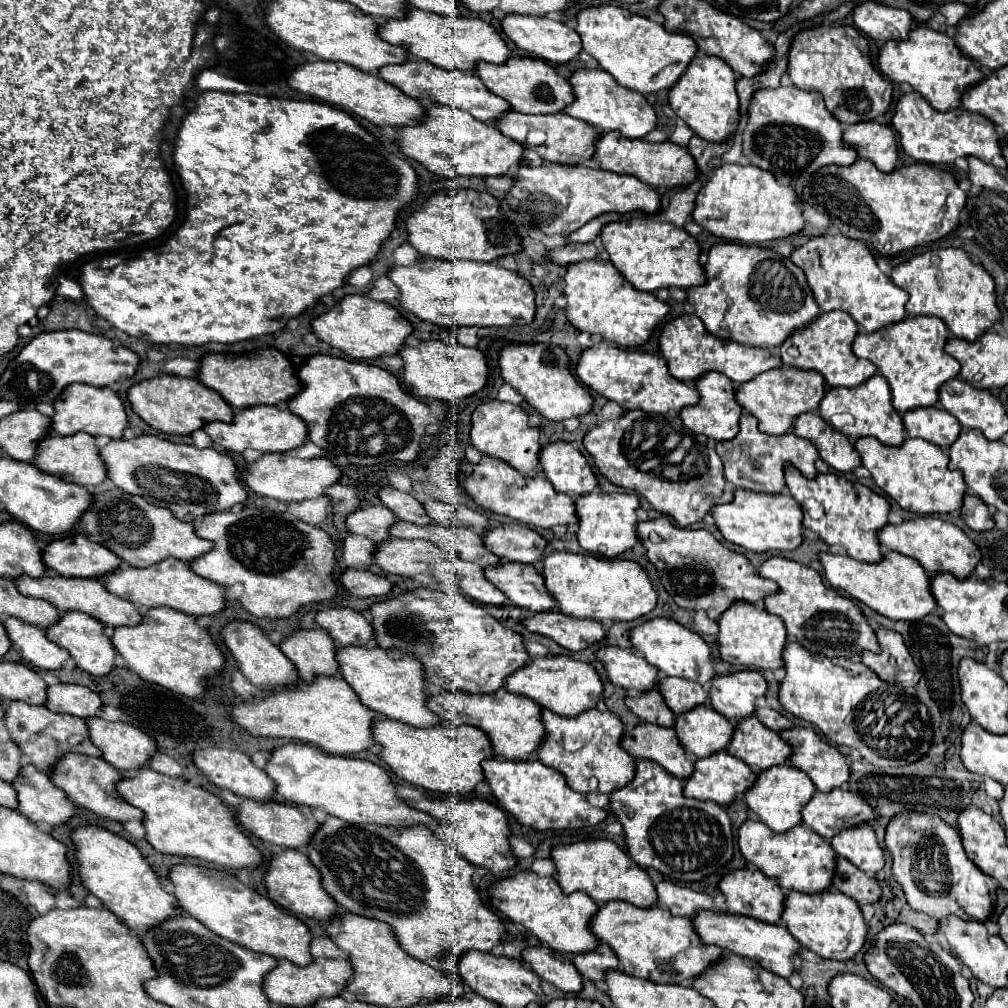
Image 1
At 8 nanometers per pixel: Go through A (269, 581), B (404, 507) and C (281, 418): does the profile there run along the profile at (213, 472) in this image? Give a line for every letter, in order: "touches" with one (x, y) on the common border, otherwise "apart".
A: touches (210, 514)
B: apart
C: touches (219, 448)

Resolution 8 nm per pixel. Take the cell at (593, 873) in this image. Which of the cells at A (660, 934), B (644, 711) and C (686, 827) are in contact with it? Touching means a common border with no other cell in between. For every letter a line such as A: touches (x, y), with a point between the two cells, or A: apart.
A: touches (629, 904)
B: apart
C: touches (634, 860)

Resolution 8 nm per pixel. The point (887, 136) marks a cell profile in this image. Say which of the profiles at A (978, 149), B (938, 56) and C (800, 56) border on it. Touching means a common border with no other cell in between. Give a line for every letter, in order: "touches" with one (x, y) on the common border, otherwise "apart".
A: touches (896, 135)
B: apart
C: touches (862, 121)

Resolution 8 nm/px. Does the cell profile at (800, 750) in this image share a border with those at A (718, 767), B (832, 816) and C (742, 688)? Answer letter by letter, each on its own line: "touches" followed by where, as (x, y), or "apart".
A: apart
B: touches (830, 791)
C: apart

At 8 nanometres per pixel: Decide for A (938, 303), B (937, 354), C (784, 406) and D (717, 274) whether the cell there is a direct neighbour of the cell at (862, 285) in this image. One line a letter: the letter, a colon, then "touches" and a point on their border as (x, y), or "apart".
A: touches (904, 291)
B: touches (883, 327)
C: apart
D: touches (807, 282)

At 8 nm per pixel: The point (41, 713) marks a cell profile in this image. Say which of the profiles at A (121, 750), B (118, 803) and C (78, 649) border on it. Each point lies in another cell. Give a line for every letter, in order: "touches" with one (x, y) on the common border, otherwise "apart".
A: touches (92, 741)
B: touches (73, 752)
C: apart

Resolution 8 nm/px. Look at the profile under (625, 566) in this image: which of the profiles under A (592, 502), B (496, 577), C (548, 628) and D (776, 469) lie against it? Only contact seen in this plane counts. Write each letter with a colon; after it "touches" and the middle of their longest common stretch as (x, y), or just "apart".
A: touches (603, 556)
B: touches (546, 587)
C: touches (577, 617)
D: apart

